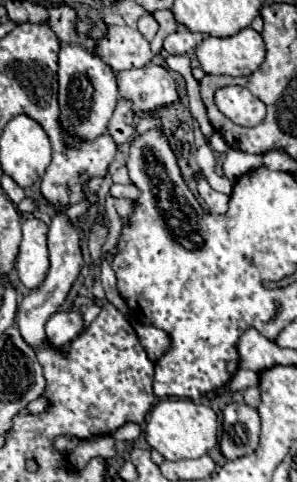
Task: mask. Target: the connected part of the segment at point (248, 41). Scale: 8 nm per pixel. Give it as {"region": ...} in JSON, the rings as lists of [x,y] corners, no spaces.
{"region":[[[247,27],[225,39],[203,35],[195,53],[207,75],[247,77],[263,63],[265,43],[255,29]]]}

